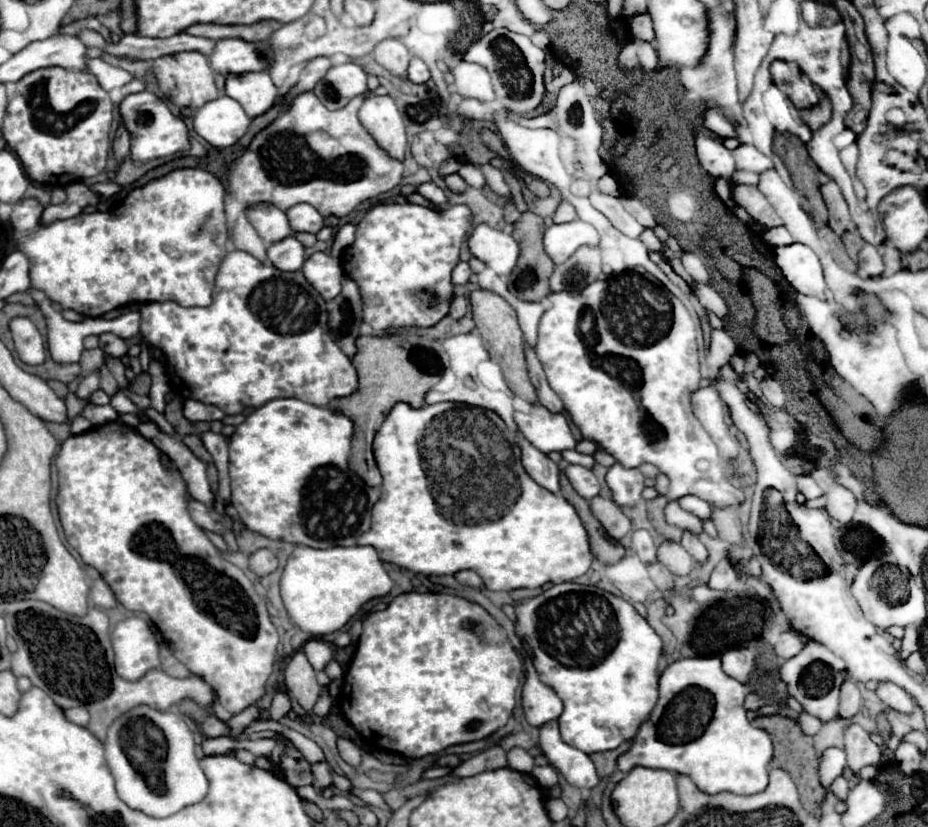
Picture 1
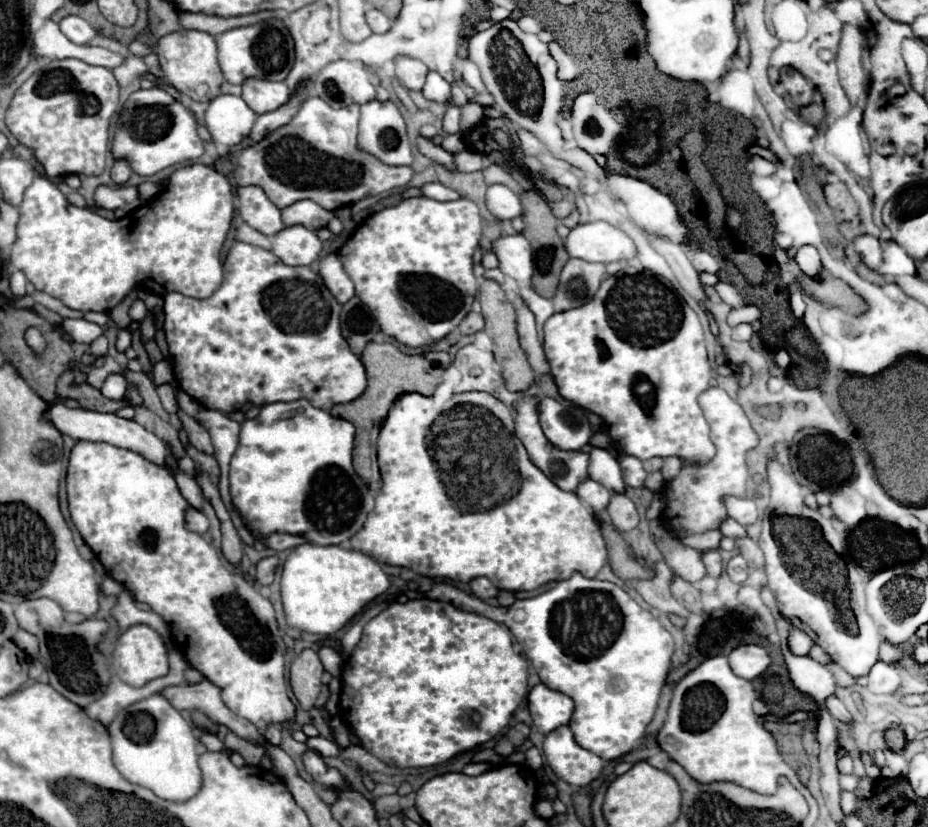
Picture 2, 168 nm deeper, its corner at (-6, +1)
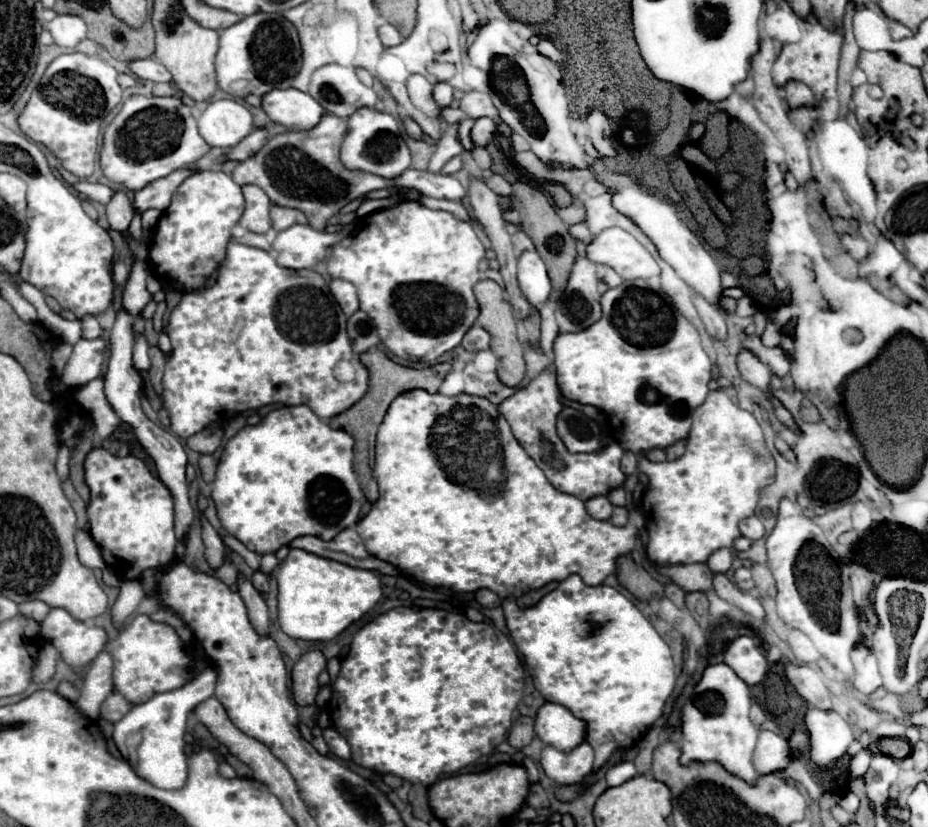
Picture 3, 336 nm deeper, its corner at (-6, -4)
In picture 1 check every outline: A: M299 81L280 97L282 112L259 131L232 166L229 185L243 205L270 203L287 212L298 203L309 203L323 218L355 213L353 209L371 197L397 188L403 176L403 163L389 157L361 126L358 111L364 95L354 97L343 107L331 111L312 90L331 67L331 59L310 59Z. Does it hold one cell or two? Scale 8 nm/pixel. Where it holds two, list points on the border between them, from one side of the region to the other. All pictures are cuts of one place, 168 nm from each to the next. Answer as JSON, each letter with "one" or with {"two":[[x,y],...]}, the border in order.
{"A":{"two":[[311,92],[301,92],[290,103],[288,108],[282,112]]}}

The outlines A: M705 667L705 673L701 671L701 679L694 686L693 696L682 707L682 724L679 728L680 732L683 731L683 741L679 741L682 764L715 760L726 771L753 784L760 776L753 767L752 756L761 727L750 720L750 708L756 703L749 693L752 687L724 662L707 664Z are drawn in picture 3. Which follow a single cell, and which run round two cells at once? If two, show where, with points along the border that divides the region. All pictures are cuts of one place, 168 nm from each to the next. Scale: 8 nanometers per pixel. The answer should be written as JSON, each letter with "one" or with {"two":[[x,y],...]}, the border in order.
{"A":"one"}

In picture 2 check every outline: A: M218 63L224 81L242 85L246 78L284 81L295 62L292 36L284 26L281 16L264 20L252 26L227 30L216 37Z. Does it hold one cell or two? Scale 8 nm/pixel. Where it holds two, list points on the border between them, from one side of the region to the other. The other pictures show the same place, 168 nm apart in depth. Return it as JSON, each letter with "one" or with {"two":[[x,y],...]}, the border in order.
{"A":"one"}

